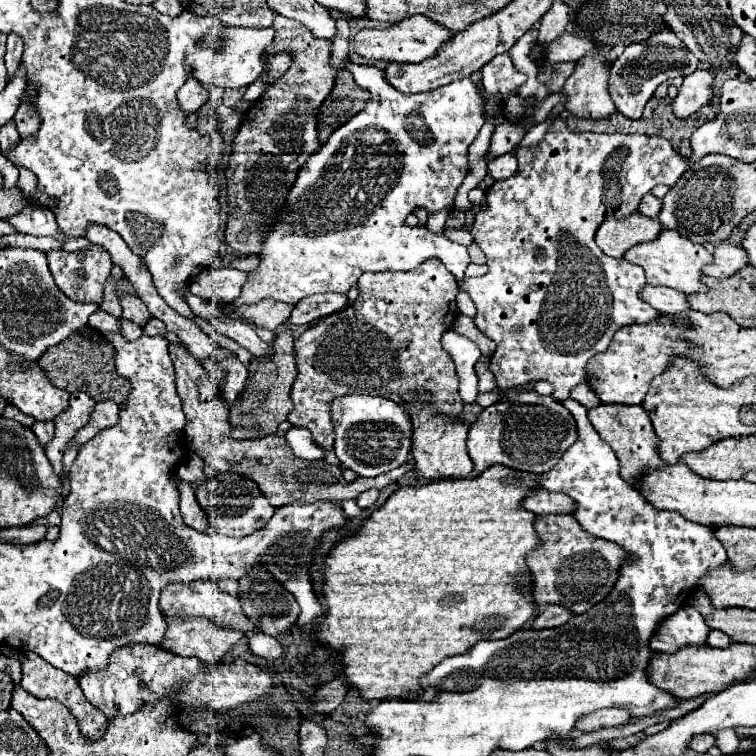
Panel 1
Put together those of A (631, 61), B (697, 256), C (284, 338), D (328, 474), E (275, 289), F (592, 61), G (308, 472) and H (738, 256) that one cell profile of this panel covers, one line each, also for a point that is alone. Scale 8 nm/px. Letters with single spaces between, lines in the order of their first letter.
A
B
C
D G
E
F
H

